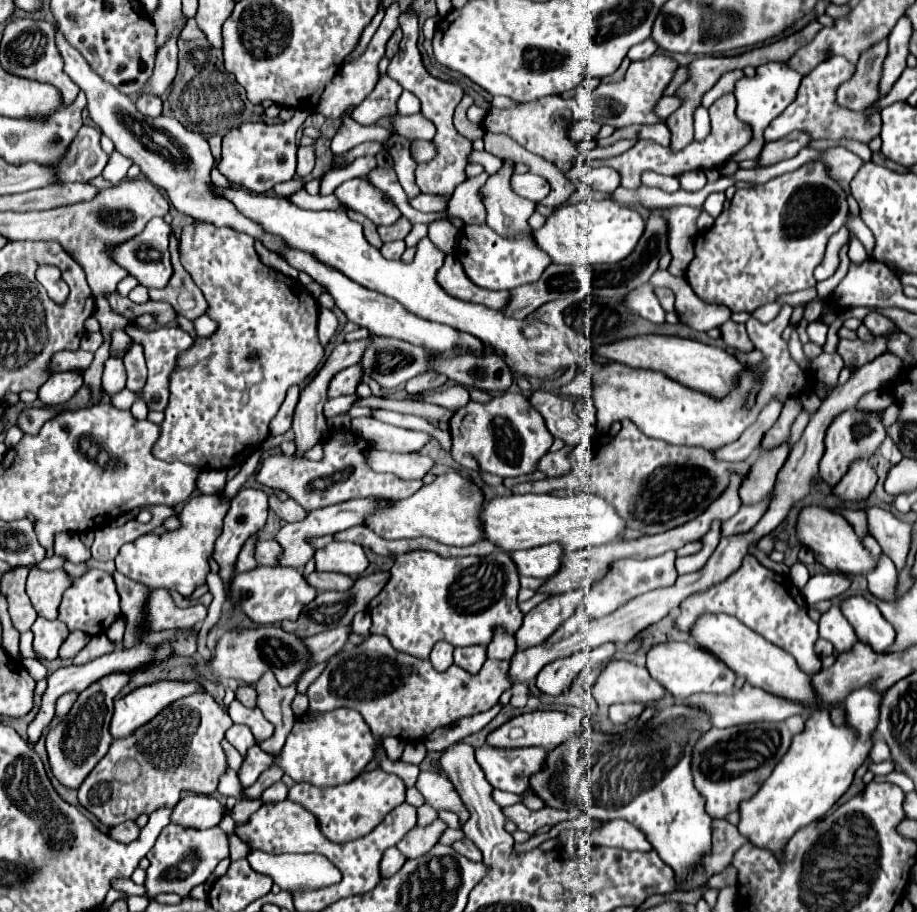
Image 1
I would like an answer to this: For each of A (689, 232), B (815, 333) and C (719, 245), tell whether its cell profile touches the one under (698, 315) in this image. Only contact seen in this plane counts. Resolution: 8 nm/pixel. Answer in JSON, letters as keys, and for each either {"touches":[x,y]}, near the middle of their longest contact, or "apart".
{"A":{"touches":[674,275]},"B":"apart","C":{"touches":[701,299]}}

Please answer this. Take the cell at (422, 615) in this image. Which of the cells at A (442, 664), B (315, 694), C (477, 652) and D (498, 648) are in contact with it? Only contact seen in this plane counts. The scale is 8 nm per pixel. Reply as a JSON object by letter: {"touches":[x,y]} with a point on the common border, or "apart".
{"A":{"touches":[436,642]},"B":{"touches":[399,649]},"C":{"touches":[469,645]},"D":{"touches":[495,629]}}

